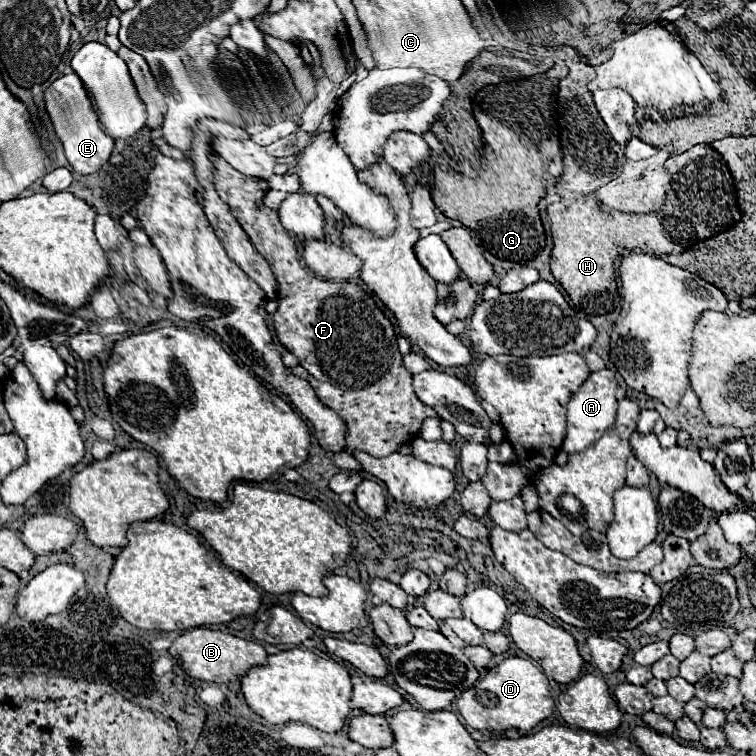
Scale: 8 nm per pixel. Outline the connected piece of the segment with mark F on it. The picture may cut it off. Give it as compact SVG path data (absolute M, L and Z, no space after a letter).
M209 150L209 158L215 170L215 188L223 202L229 204L233 216L243 226L243 230L253 240L255 248L269 262L275 278L277 278L277 302L279 308L273 314L273 326L279 342L299 358L299 364L309 372L309 384L313 386L317 398L333 408L347 422L347 452L363 450L375 458L389 456L399 446L409 444L419 436L421 422L425 418L437 416L433 408L423 404L411 386L411 372L403 366L403 356L397 348L397 336L393 324L381 312L371 294L367 294L361 286L351 282L331 282L315 276L307 268L301 266L301 258L297 254L293 238L281 226L275 210L263 204L263 196L269 190L265 180L245 176L229 166L217 152Z

